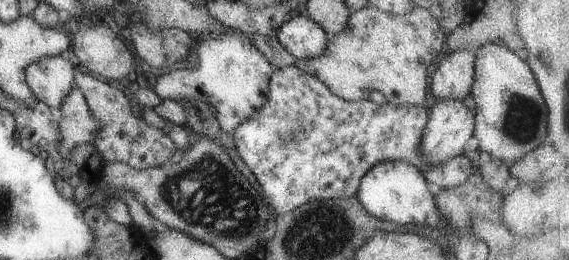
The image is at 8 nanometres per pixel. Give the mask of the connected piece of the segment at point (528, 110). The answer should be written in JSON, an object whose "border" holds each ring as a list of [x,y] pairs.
{"border":[[[490,43],[474,53],[471,94],[476,107],[472,137],[478,141],[477,149],[482,157],[498,159],[509,166],[545,143],[546,105],[528,65],[511,50]]]}

